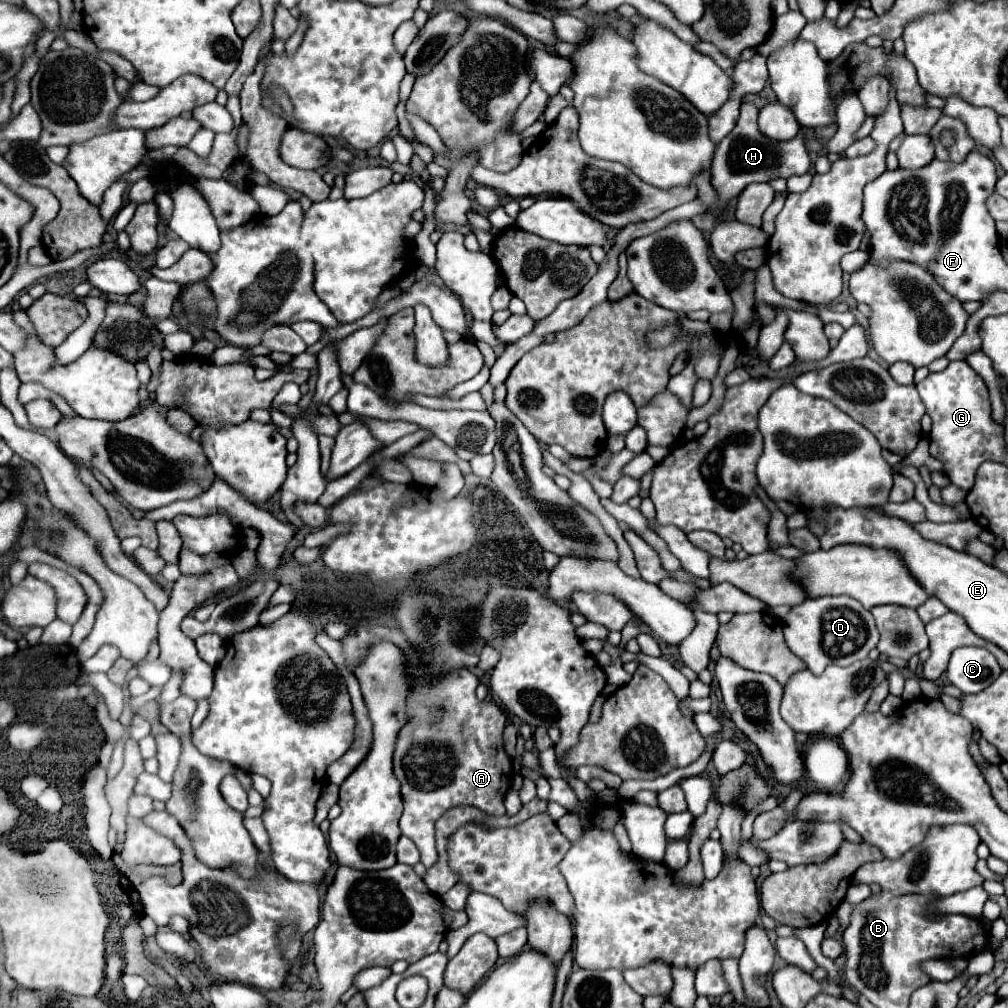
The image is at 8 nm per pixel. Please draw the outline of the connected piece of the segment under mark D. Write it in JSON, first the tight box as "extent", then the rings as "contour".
{"extent":[785,597,879,675],"contour":[[[817,597],[795,605],[785,617],[785,641],[789,649],[801,657],[807,669],[821,675],[827,665],[851,665],[869,655],[879,641],[873,615],[851,597]]]}

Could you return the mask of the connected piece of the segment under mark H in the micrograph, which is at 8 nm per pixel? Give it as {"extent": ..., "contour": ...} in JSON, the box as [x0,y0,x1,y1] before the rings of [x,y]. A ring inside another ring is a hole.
{"extent":[713,103,835,201],"contour":[[[741,103],[741,115],[737,125],[733,127],[733,131],[717,145],[715,151],[715,159],[713,159],[713,187],[719,193],[721,201],[729,201],[733,197],[737,197],[749,183],[755,181],[771,181],[777,177],[793,177],[793,175],[803,175],[811,169],[811,159],[805,147],[805,139],[807,135],[813,131],[813,135],[821,141],[829,141],[835,133],[835,123],[833,125],[825,125],[823,129],[803,129],[797,137],[793,137],[793,141],[769,141],[769,137],[765,137],[759,127],[757,127],[757,107],[749,105],[749,103]]]}

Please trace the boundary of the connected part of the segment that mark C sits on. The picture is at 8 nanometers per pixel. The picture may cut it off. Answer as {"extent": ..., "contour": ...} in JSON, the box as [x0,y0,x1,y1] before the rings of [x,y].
{"extent":[947,647,1001,693],"contour":[[[959,647],[951,653],[947,679],[963,693],[979,693],[987,689],[1001,673],[997,659],[981,647]]]}

